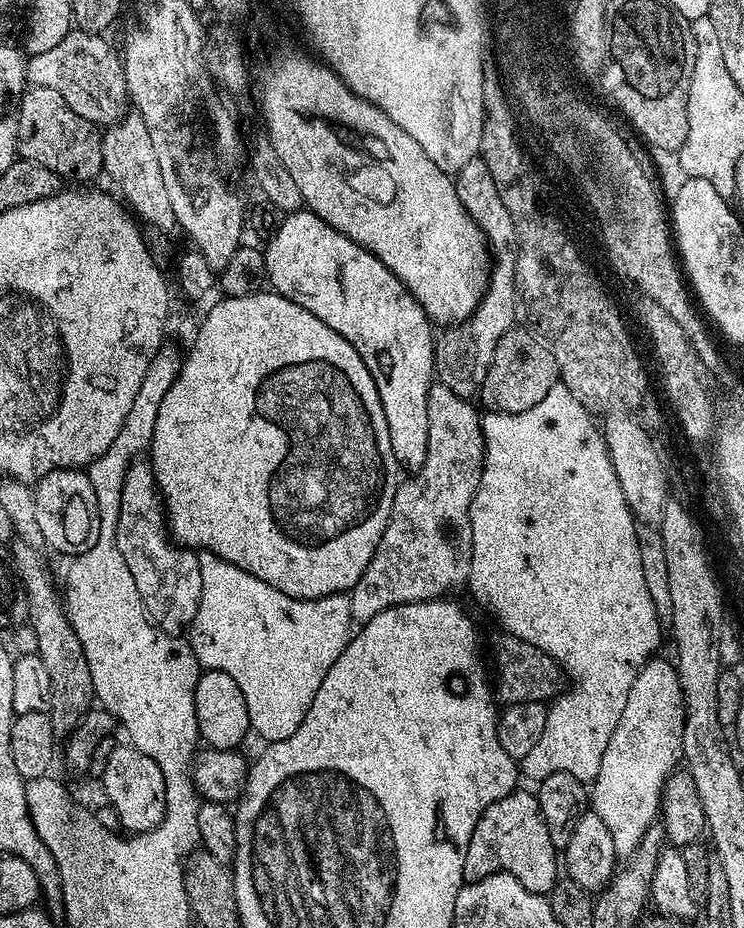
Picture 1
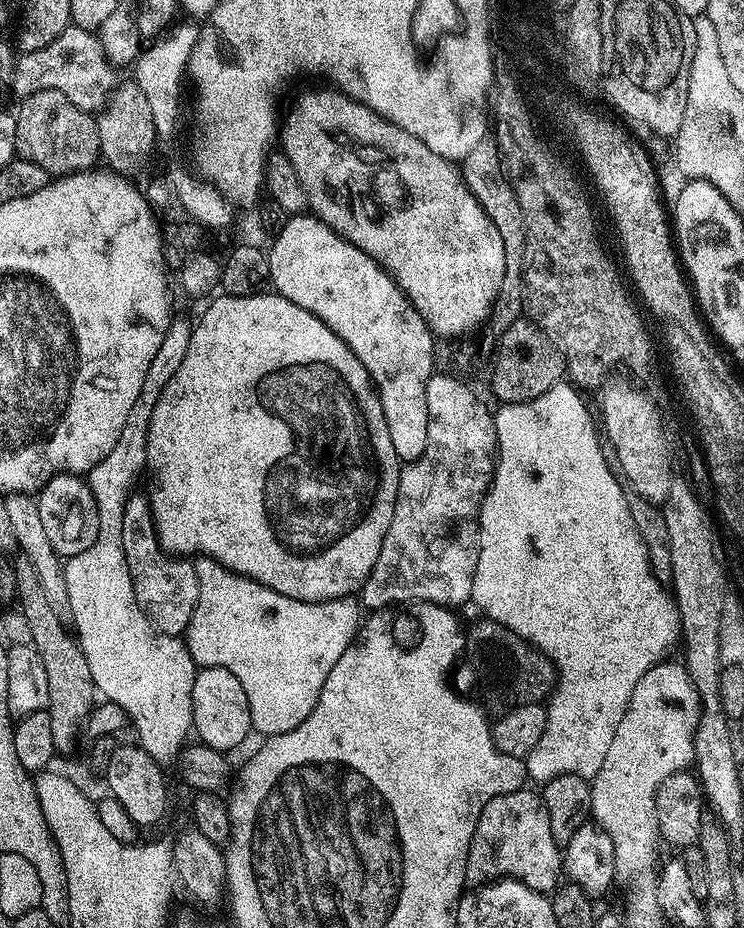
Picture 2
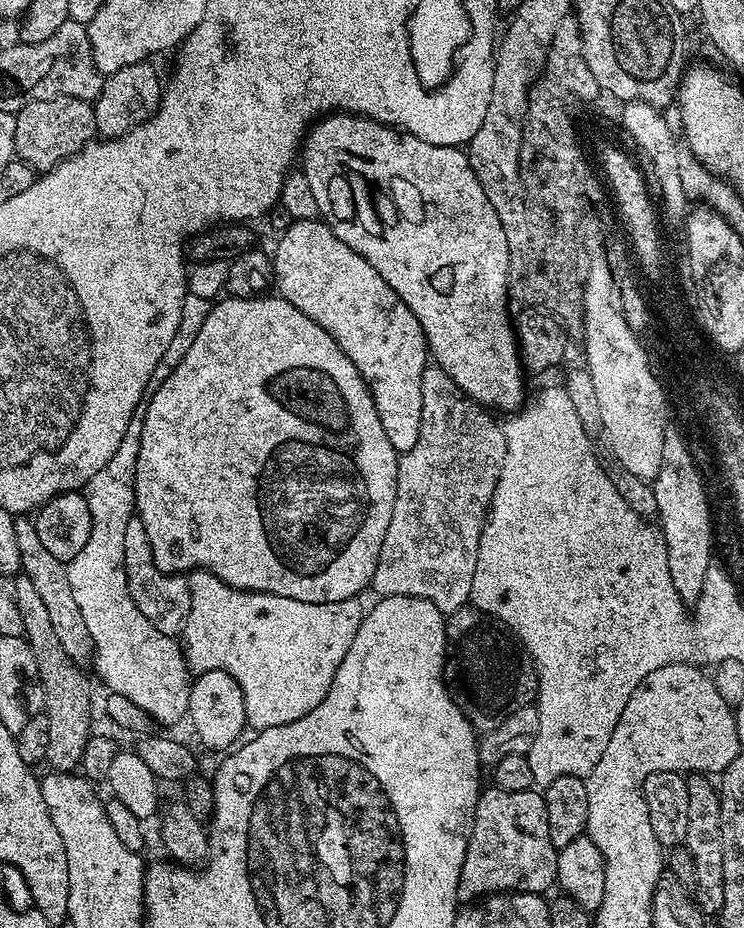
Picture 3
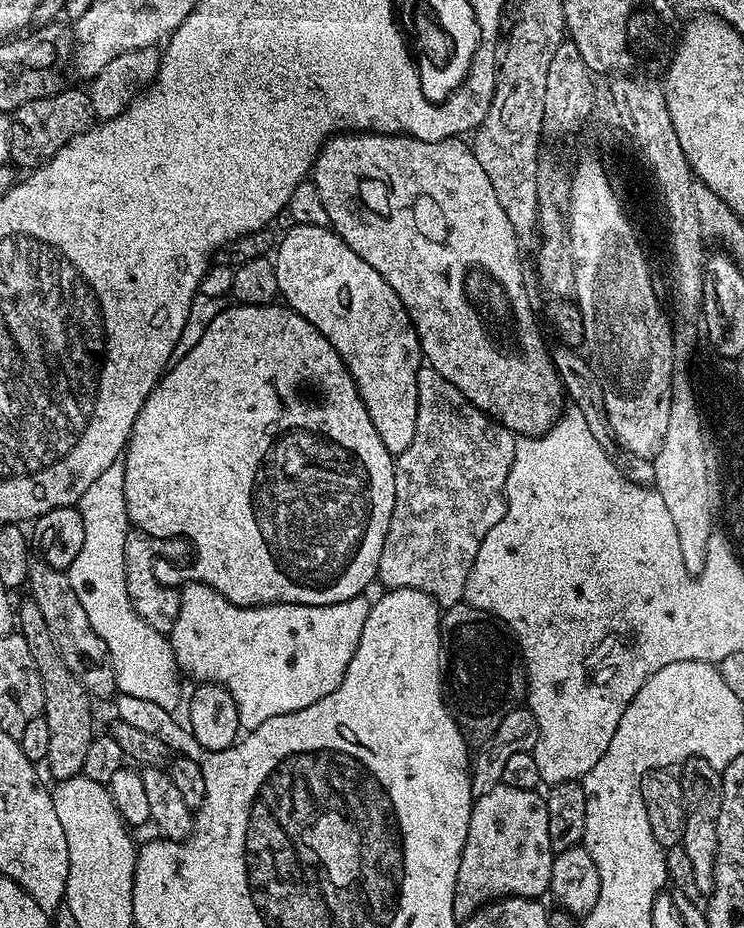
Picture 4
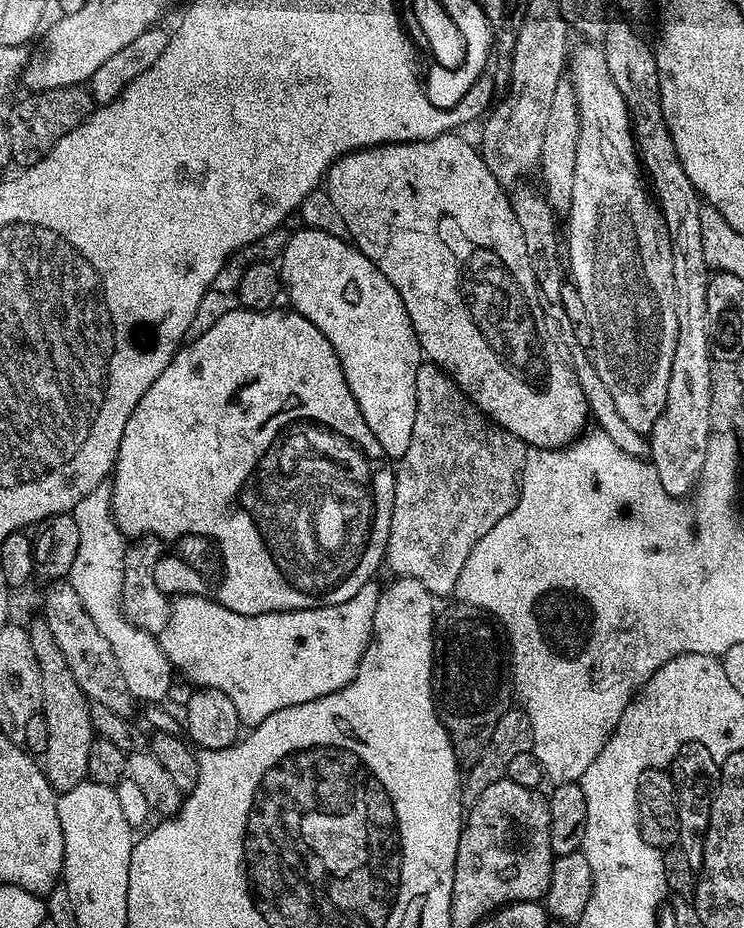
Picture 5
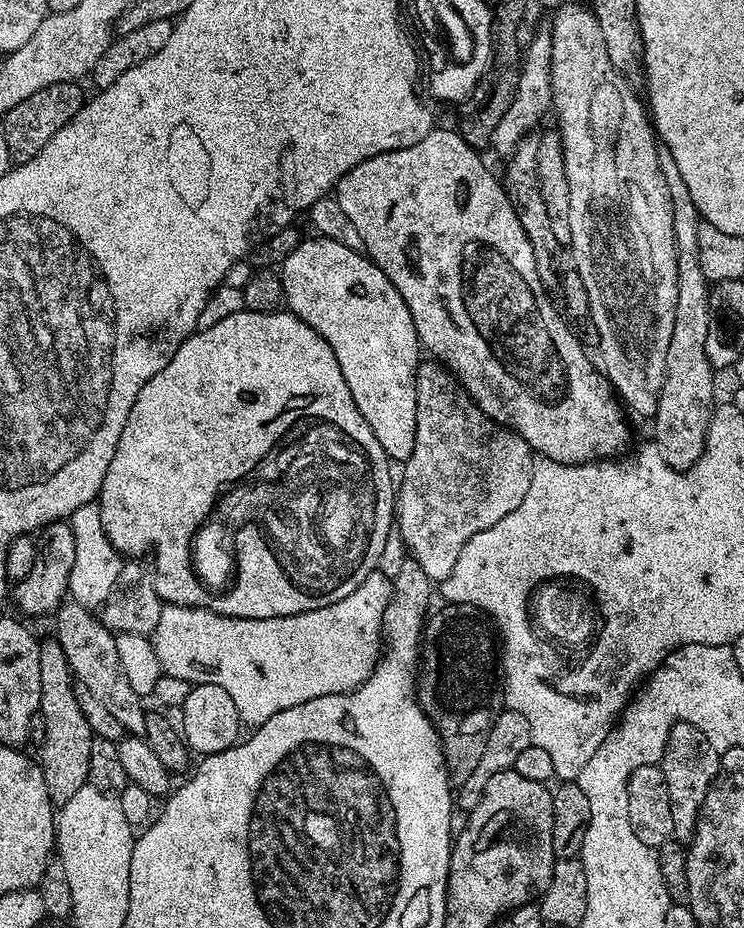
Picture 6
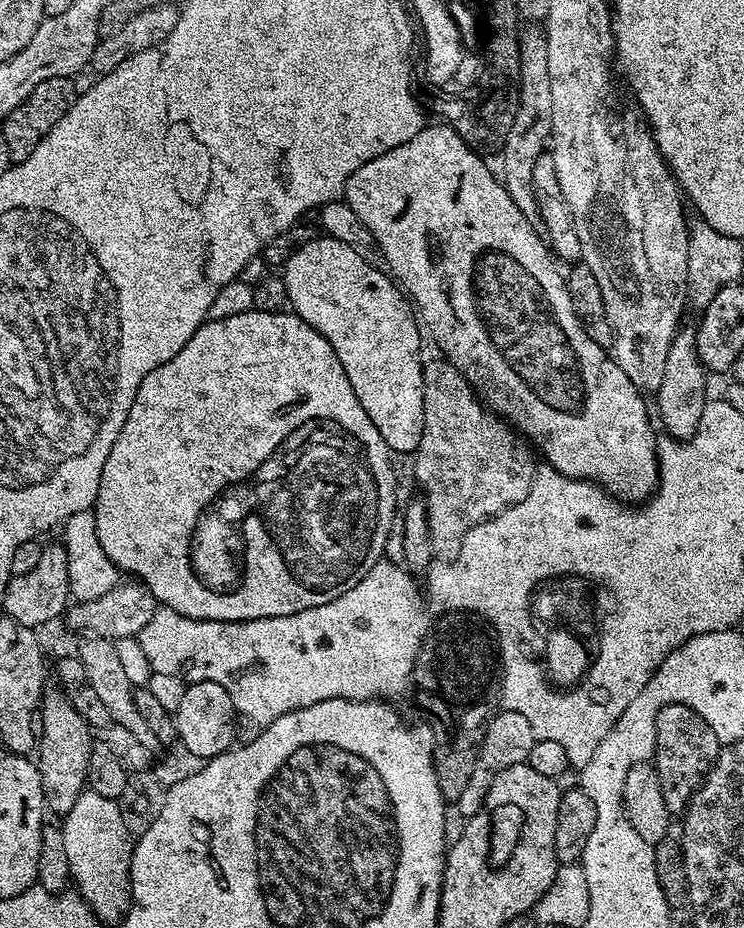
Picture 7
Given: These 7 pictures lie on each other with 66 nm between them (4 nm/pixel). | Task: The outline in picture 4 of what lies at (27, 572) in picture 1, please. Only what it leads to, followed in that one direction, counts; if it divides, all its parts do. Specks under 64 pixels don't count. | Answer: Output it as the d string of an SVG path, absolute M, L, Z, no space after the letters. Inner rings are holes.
M24 598L18 604L18 631L26 638L26 646L30 646L30 654L34 654L34 666L38 666L38 674L44 687L44 711L42 715L50 726L50 750L46 767L53 776L53 781L69 780L81 775L86 762L86 750L94 735L92 729L92 704L88 692L74 678L70 666L62 662L62 654L58 654L58 646L54 646L54 634L50 634L50 626L46 626L42 610L30 598Z

